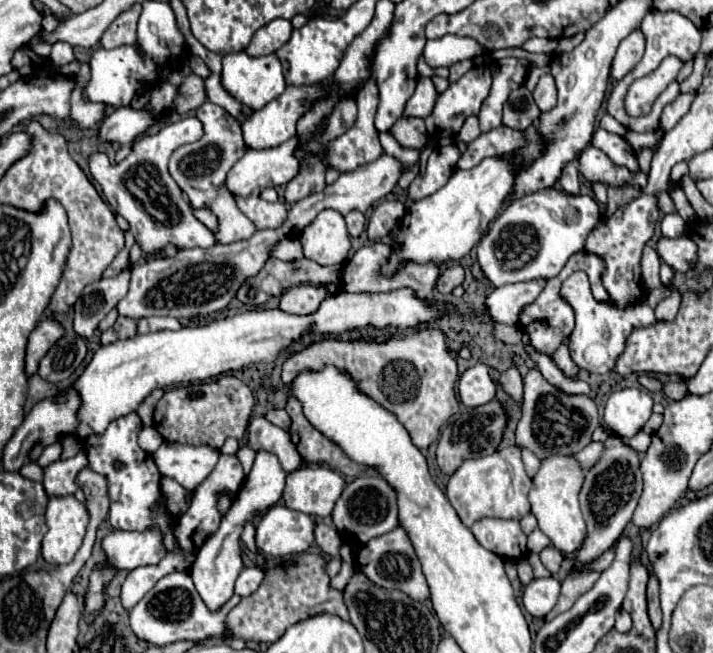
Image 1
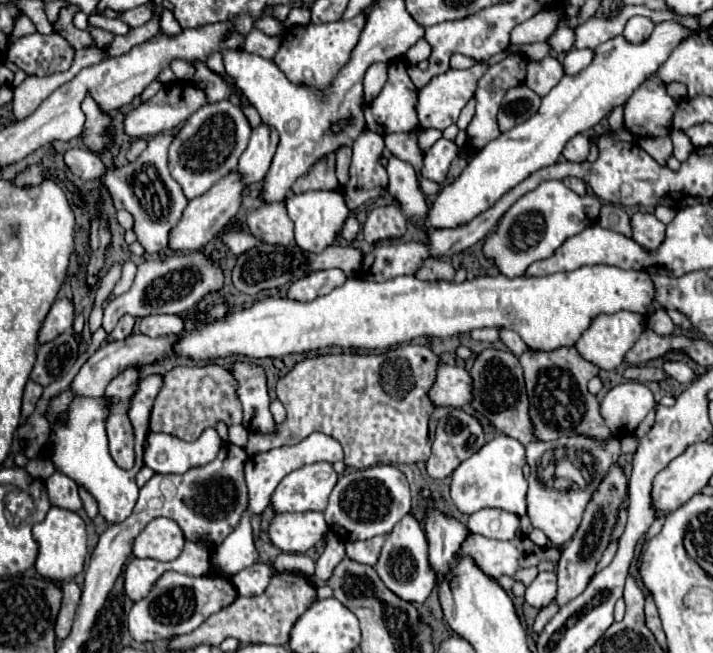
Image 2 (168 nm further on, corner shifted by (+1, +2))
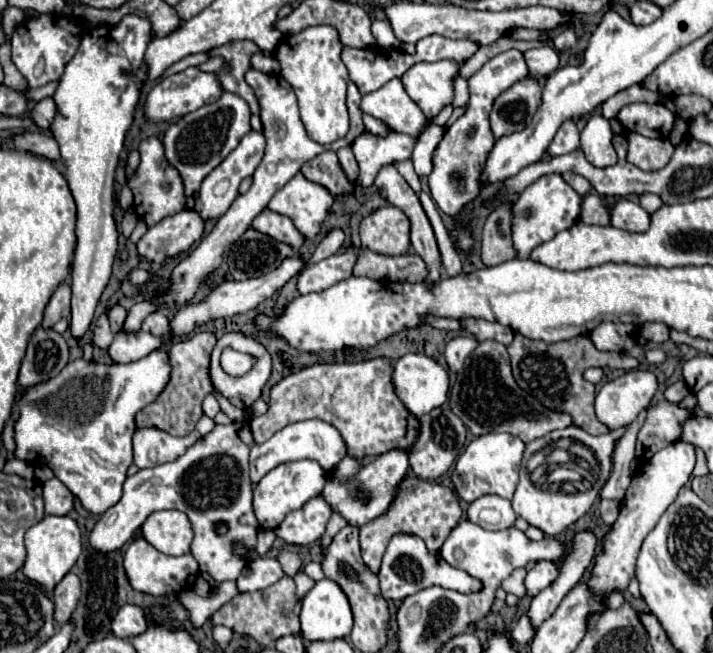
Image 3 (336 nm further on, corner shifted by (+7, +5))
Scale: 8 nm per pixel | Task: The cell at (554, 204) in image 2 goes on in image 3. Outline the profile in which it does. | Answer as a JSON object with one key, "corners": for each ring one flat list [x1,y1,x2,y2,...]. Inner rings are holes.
{"corners":[[558,174,542,176,530,184,512,204,512,242,516,248,516,258,526,260,536,246,552,240,556,232,576,224,580,220,580,208,582,196,576,194]]}

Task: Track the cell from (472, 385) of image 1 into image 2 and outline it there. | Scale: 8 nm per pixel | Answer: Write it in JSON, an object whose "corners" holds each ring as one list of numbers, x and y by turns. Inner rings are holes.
{"corners":[[438,363,436,379,428,391,428,399,436,407,462,407,470,403,470,373,462,365]]}

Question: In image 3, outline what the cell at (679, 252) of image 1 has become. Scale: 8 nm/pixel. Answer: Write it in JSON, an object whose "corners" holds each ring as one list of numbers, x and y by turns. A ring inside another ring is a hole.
{"corners":[[618,200,612,206,612,226,626,232,646,232,650,228,650,214,632,200],[620,204,624,204,620,208]]}

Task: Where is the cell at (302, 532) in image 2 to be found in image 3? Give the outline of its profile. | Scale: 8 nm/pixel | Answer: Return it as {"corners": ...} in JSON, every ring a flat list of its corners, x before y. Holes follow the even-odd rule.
{"corners":[[322,496,312,498,302,508,290,512,280,522,280,526,274,528,274,534,288,544,298,544,298,546,312,544,322,538,330,514,332,510]]}

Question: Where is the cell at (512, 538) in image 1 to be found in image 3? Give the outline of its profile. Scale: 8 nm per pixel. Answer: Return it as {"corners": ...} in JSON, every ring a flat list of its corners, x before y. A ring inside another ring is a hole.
{"corners":[[482,496,468,506,468,520,478,524,484,530,506,530,514,526,516,512,512,510,510,500,500,496]]}

